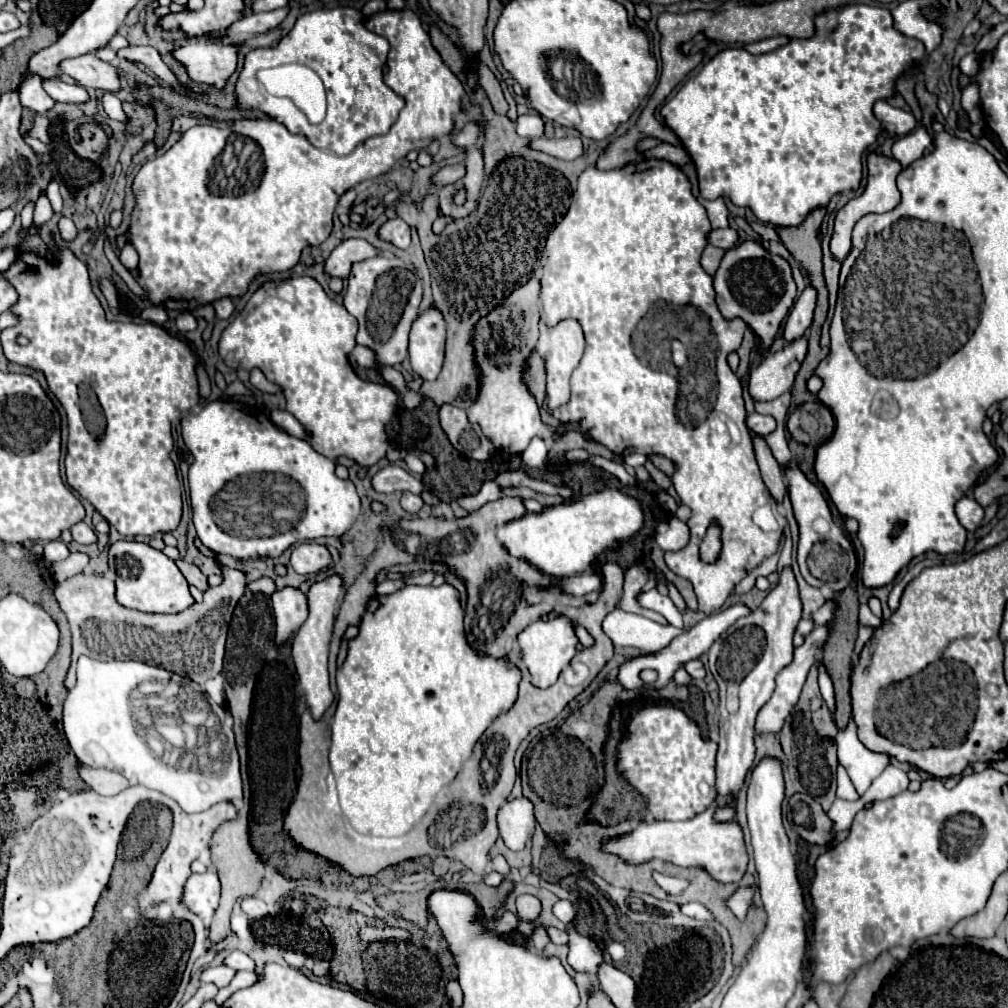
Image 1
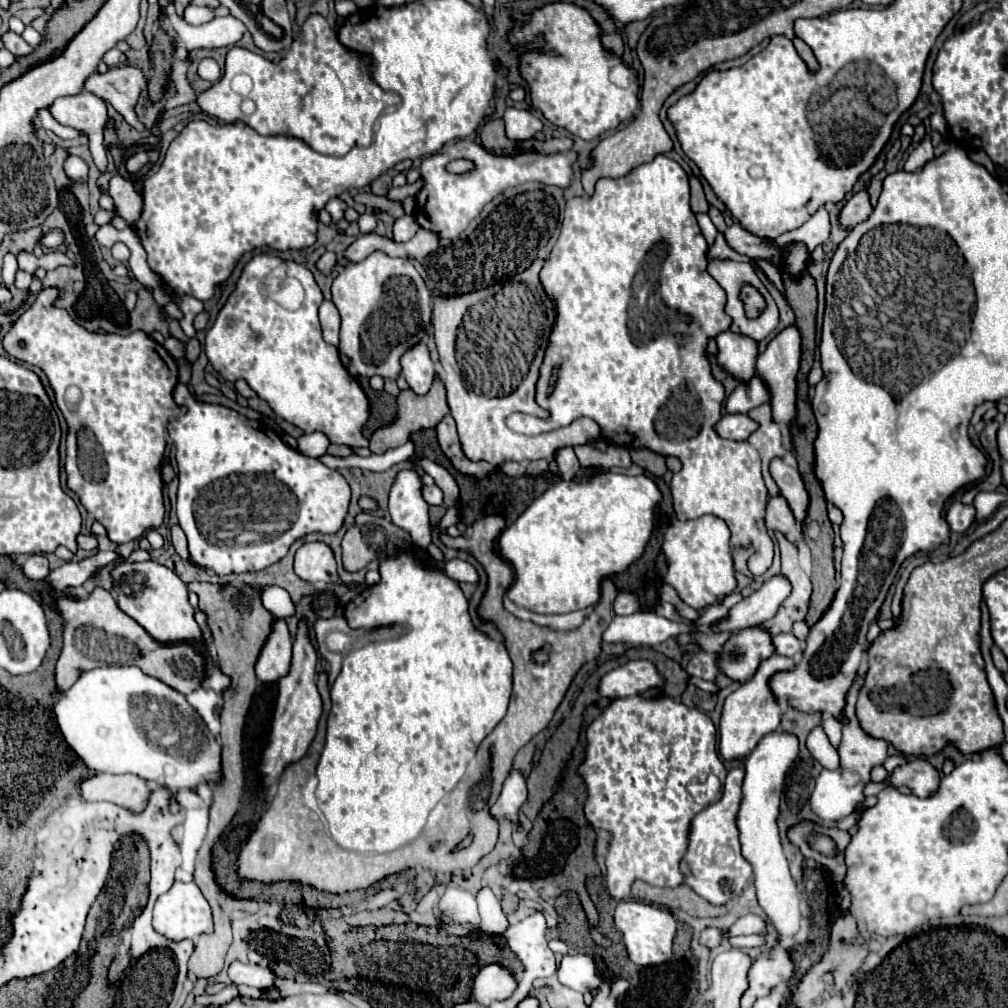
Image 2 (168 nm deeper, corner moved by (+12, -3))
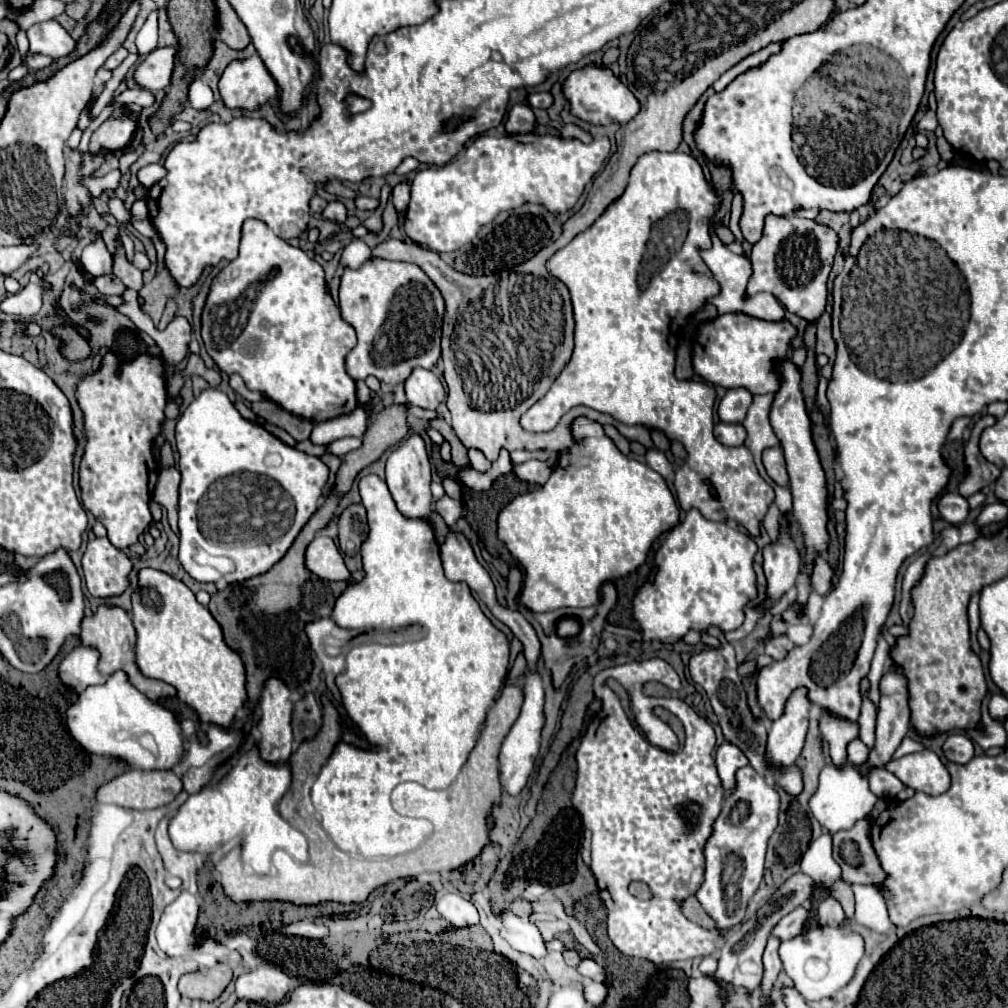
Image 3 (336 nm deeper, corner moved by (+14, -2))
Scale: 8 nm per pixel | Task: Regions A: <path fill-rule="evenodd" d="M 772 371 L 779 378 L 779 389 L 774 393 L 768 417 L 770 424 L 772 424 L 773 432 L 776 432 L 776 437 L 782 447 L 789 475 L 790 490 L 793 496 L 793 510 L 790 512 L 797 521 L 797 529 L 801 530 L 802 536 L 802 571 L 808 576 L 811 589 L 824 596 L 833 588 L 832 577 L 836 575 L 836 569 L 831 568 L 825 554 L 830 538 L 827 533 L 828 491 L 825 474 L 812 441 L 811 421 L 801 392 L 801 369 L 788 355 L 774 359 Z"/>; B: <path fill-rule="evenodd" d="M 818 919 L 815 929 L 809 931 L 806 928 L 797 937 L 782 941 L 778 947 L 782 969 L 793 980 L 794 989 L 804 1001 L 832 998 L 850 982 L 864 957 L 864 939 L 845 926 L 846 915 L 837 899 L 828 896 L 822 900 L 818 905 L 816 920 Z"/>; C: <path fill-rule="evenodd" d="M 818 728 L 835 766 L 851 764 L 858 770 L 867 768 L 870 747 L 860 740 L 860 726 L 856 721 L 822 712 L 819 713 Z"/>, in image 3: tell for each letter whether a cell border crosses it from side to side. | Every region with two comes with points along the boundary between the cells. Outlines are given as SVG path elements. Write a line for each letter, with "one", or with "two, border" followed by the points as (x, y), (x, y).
A: two, border (824, 553), (819, 553), (812, 560), (809, 576)
B: two, border (816, 924), (829, 925), (831, 927), (844, 925)
C: two, border (858, 737), (854, 738), (845, 747), (848, 763)

